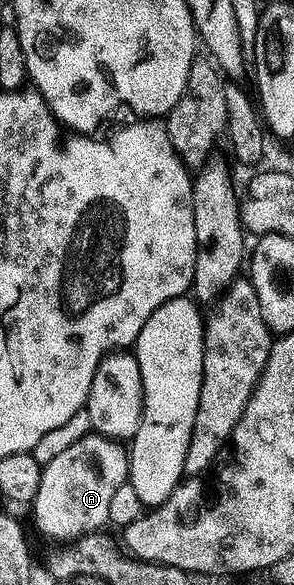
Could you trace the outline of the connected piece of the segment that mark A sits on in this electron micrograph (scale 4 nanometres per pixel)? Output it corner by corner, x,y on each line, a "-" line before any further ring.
99,435
72,447
68,455
60,455
56,463
45,466
39,494
30,509
32,533
27,534
25,552
44,555
86,537
107,534
117,520
115,507
120,487
128,479
126,457
122,449

